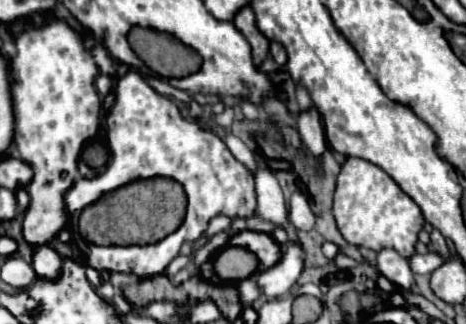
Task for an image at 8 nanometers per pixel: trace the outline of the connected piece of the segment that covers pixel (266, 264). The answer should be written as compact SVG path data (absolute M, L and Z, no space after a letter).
M242 230L236 236L230 238L230 246L242 246L248 248L252 254L256 254L260 268L272 268L280 260L280 246L270 234Z

